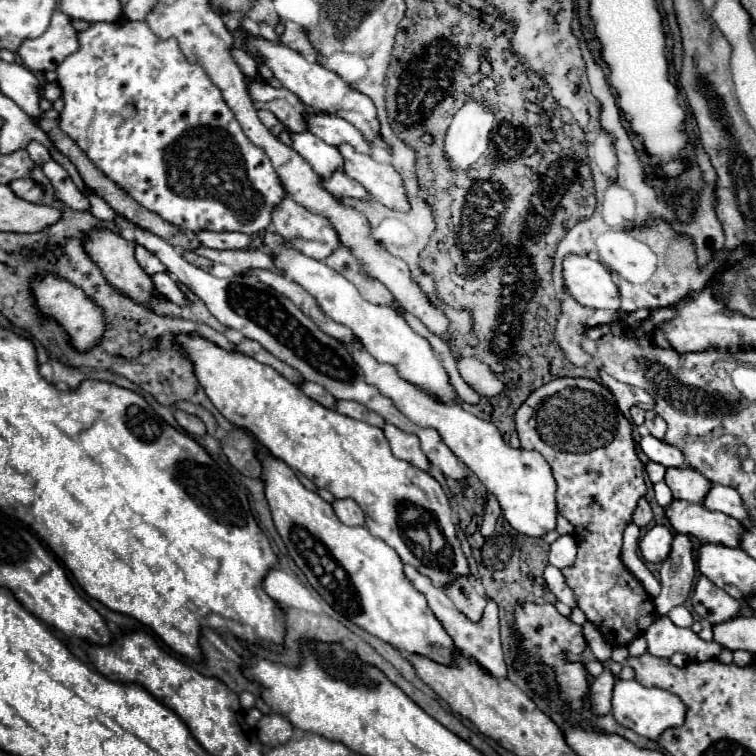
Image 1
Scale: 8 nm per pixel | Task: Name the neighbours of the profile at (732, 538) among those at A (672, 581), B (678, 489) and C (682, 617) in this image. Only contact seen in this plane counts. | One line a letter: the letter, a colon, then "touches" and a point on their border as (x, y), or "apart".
A: touches (686, 534)
B: touches (687, 501)
C: apart

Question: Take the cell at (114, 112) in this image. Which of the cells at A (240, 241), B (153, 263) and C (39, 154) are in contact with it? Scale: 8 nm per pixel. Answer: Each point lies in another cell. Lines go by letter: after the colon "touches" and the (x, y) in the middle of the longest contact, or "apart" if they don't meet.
A: touches (224, 230)
B: apart
C: apart

